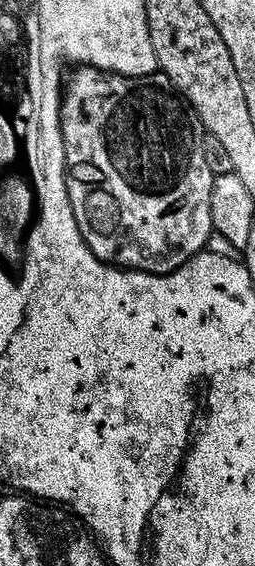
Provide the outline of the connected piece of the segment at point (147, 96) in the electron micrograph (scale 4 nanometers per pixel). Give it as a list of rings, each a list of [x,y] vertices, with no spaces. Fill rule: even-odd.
[[[85,68],[72,76],[77,82],[69,78],[67,84],[73,87],[73,98],[63,98],[61,107],[63,144],[67,148],[65,179],[71,204],[75,208],[75,216],[79,220],[79,228],[83,232],[86,243],[101,262],[108,262],[110,266],[119,266],[123,270],[141,270],[145,274],[174,274],[176,270],[186,266],[195,255],[202,253],[206,249],[209,238],[215,233],[211,216],[215,171],[209,163],[209,154],[205,151],[207,135],[197,111],[182,96],[177,85],[160,72],[152,74],[150,78],[128,78],[122,74],[108,74],[105,70]],[[81,82],[89,82],[89,106],[81,106],[81,98],[77,98],[77,94],[81,94]]]

